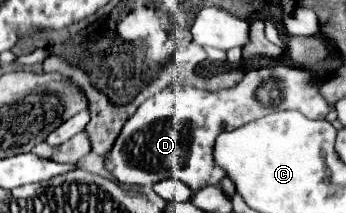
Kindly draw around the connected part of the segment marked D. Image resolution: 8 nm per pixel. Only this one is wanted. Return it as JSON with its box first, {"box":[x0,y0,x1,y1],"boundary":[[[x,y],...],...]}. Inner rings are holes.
{"box":[106,65,330,193],"boundary":[[[274,65],[272,69],[270,67],[252,69],[232,89],[220,89],[214,93],[174,83],[162,89],[160,93],[156,93],[154,97],[146,99],[136,109],[136,113],[124,123],[120,137],[116,137],[110,153],[106,153],[106,169],[120,183],[126,183],[126,185],[154,185],[156,181],[176,177],[196,193],[208,185],[216,185],[224,177],[224,171],[212,159],[214,139],[222,131],[232,131],[248,121],[256,121],[268,113],[286,111],[286,109],[300,111],[308,119],[324,119],[326,113],[330,111],[330,105],[318,93],[318,85],[312,83],[312,75],[308,71],[286,67],[286,65]]]}

